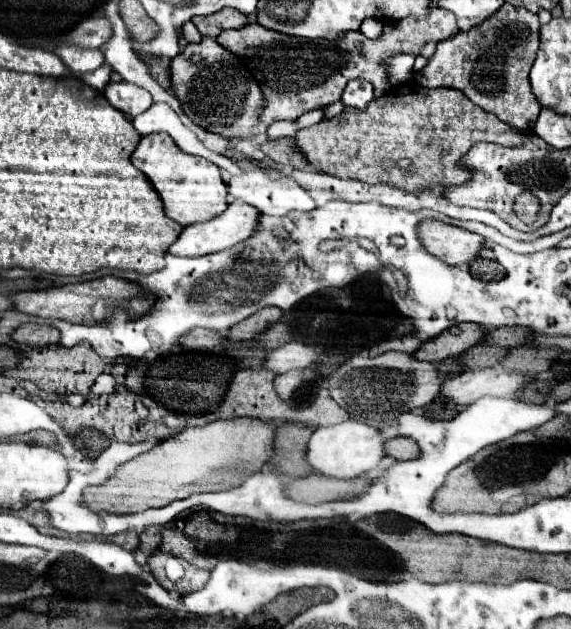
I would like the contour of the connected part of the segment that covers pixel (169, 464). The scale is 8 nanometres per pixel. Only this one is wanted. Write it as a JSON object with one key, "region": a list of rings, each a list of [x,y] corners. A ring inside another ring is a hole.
{"region":[[[230,419],[230,421],[214,421],[204,427],[186,427],[178,435],[158,443],[150,451],[122,463],[106,483],[96,487],[86,487],[82,495],[82,503],[94,513],[138,513],[150,507],[162,507],[176,499],[186,499],[192,493],[210,493],[210,491],[226,491],[238,487],[246,477],[258,473],[262,465],[272,457],[272,439],[274,439],[274,425],[264,423],[258,419]]]}

